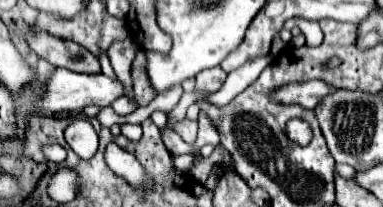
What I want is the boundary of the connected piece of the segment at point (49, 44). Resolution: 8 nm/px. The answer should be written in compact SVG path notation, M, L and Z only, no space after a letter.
M30 27L26 43L38 57L54 67L64 67L74 73L100 73L98 57L74 41L56 39L46 31L34 31L34 27Z

